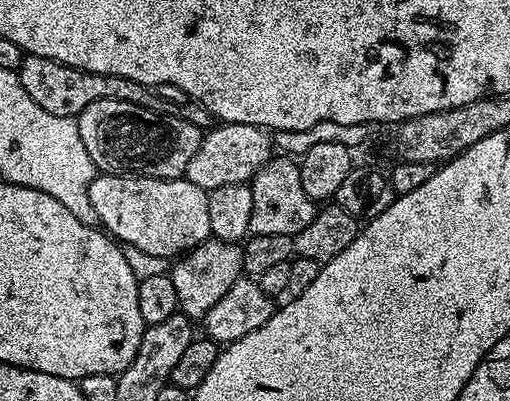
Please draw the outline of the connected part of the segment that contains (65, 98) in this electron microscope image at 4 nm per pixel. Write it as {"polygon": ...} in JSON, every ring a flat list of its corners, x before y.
{"polygon":[[26,55,21,61,20,68,16,71,21,80,23,90,31,94,31,102,36,102,38,106,43,106,47,114,59,114,60,116,77,117,91,102,100,100,118,100,119,102,131,102,135,106,143,106,152,112,160,112,166,116,178,115,187,122,191,122,195,127,208,130,214,127,215,121,208,108,204,108,196,102,185,102,182,108,177,108,173,100,160,100,156,96,154,89,147,84,140,84,131,78,119,78,118,76,108,76,107,74,91,74,87,70,72,68,66,64,60,64,47,58]]}

